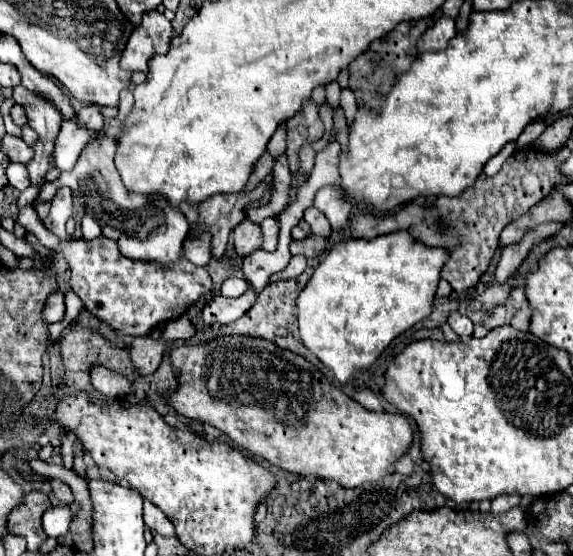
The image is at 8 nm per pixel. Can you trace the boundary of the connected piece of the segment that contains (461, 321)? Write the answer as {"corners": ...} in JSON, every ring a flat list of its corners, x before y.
{"corners":[[453,312,453,314,449,316,449,326,451,326,453,332,459,334,461,338,469,338,469,336,473,334,473,322,471,322,467,316,459,314,459,312]]}

